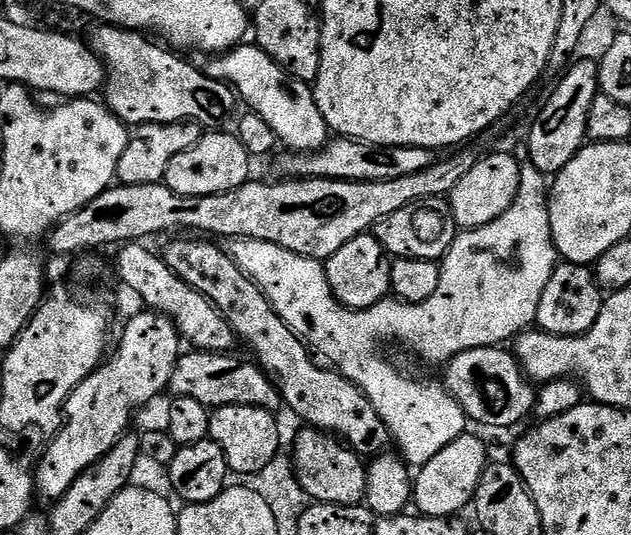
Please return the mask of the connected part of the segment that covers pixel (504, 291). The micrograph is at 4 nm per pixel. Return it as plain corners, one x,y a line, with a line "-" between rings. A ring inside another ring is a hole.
529,163
522,165
520,191
516,191
512,207
508,207
508,211
504,211
500,219
492,219
492,223
479,229
459,232
455,237
452,247
440,262
440,283
436,292
432,299
424,299
424,303
407,305
405,301
387,299
367,309
349,309
334,297
323,262
296,255
284,247
276,247
276,243
264,243
251,237
235,240
231,245
234,246
229,246
228,252
234,262
242,268
244,275
248,275
258,284
260,291
272,303
280,319
284,319
286,326
305,341
319,358
327,357
322,359
345,375
370,400
372,407
376,407
376,415
384,419
384,427
388,427
391,442
395,446
398,444
397,452
410,467
421,467
428,463
428,459
440,455
440,451
444,451
448,443
467,432
468,418
460,403
450,397
450,392
441,380
417,381
416,378
401,373
382,354
382,341
395,341
396,344
411,349
416,356
439,363
451,361
456,355
460,355
460,351
489,345
498,347
503,343
513,342
537,322
540,295
544,295
544,287
548,287
548,279
552,279
554,268
560,263
550,226
548,177

